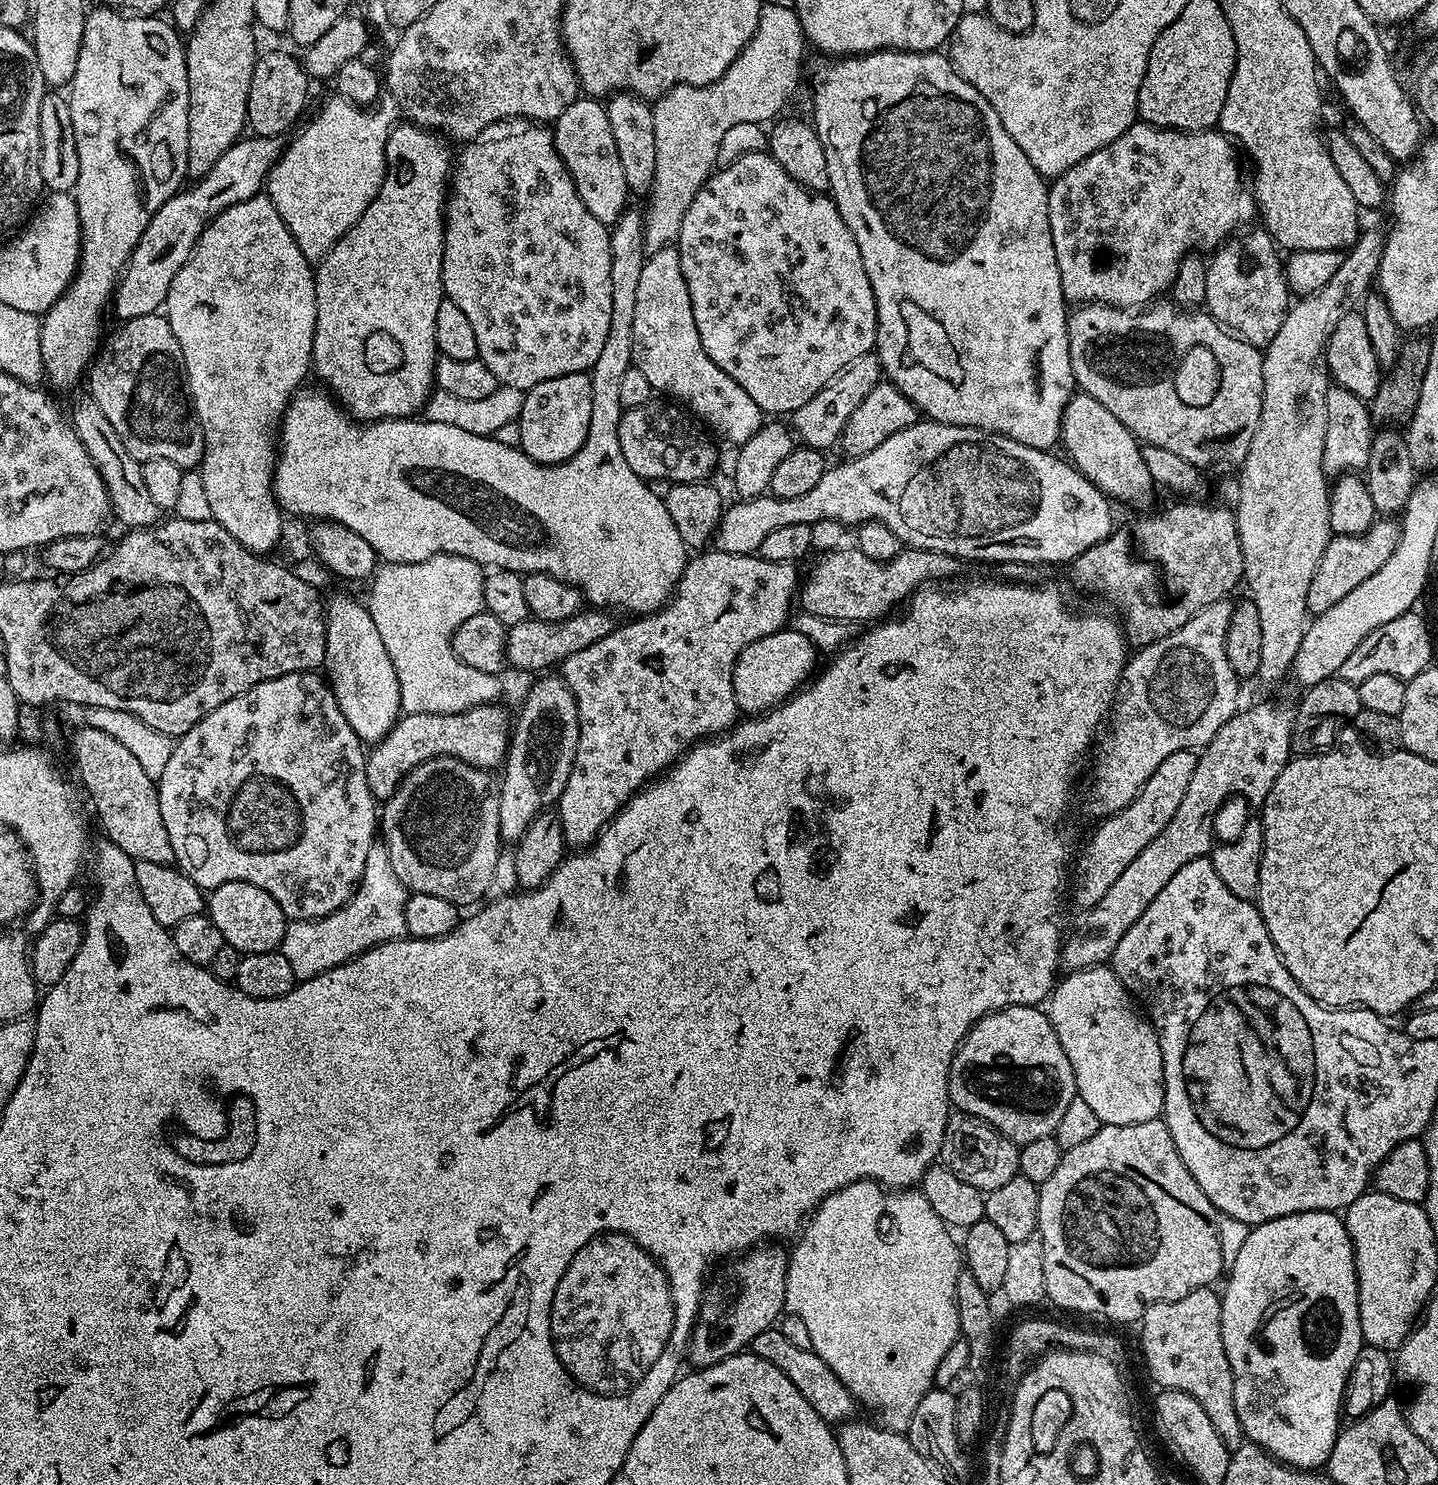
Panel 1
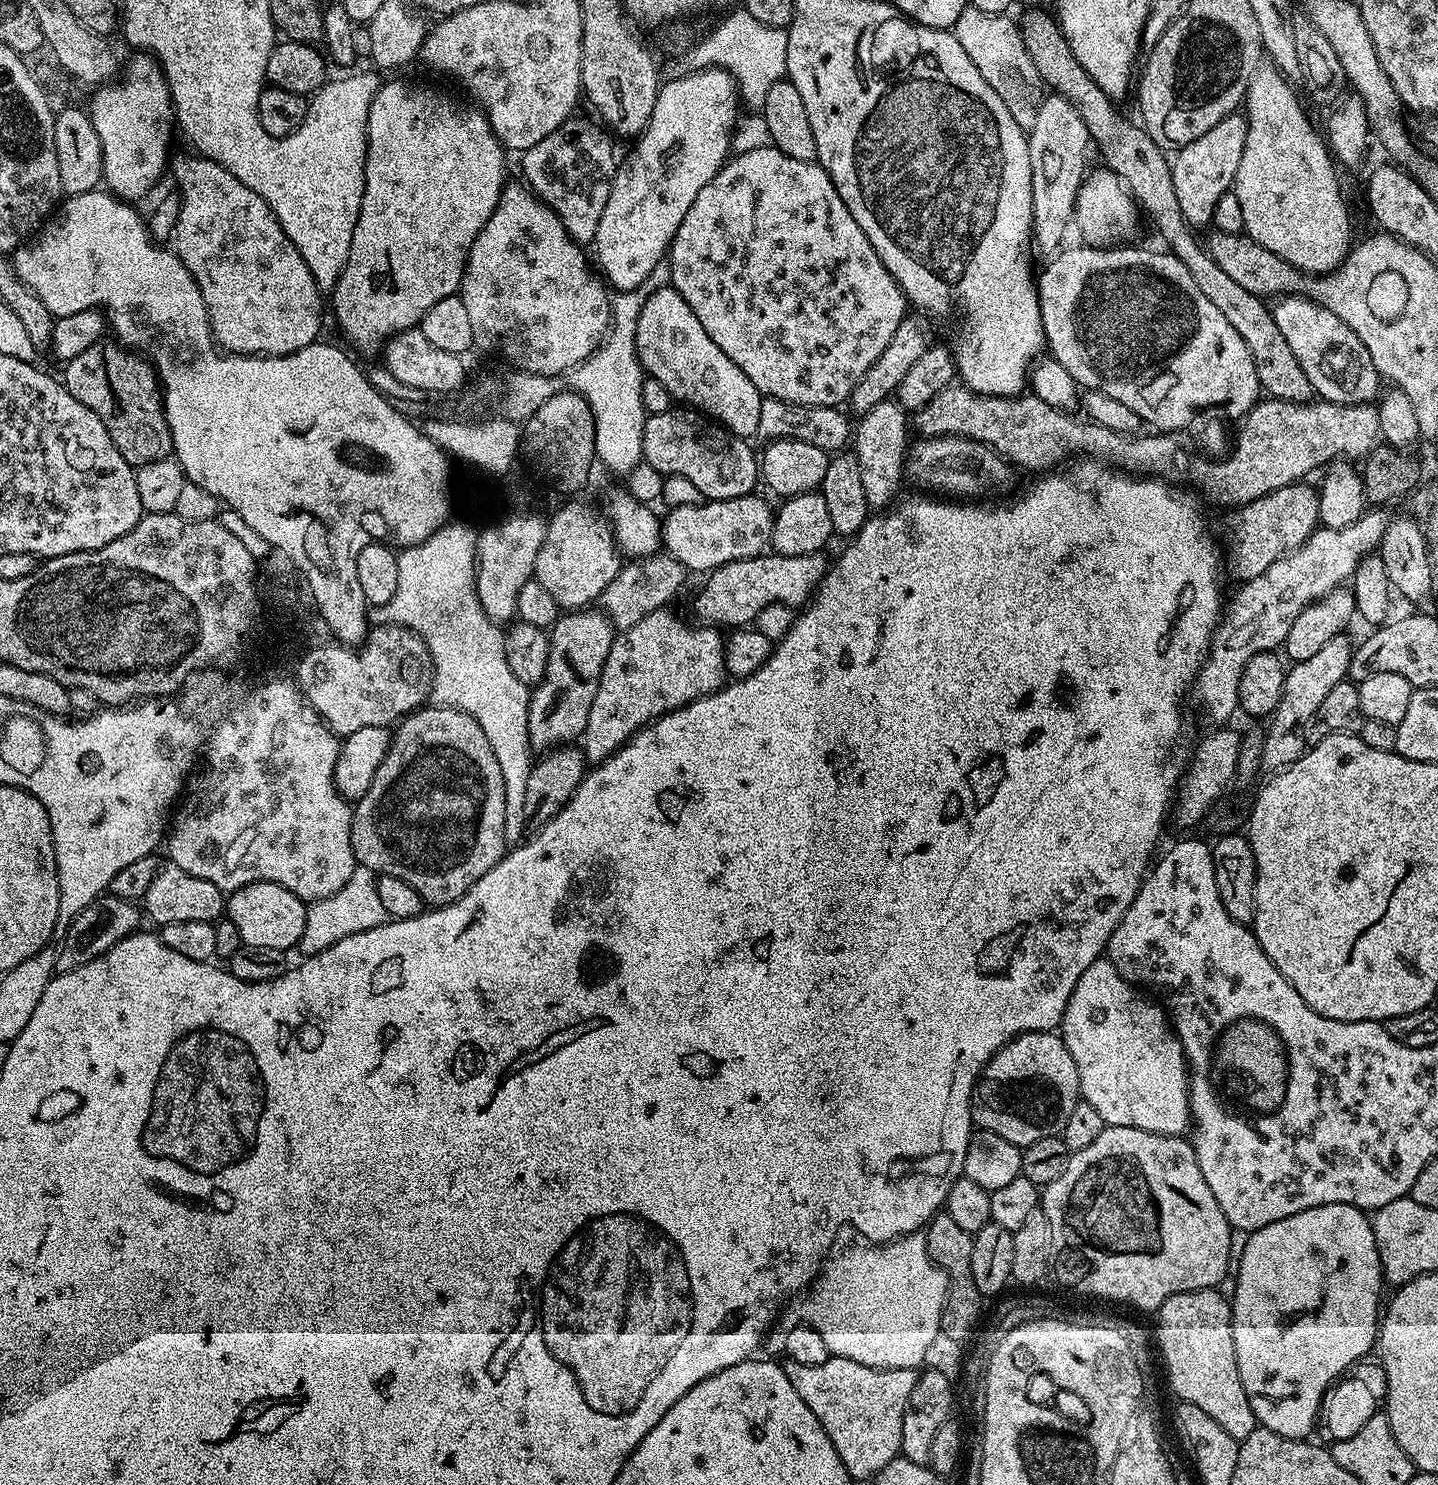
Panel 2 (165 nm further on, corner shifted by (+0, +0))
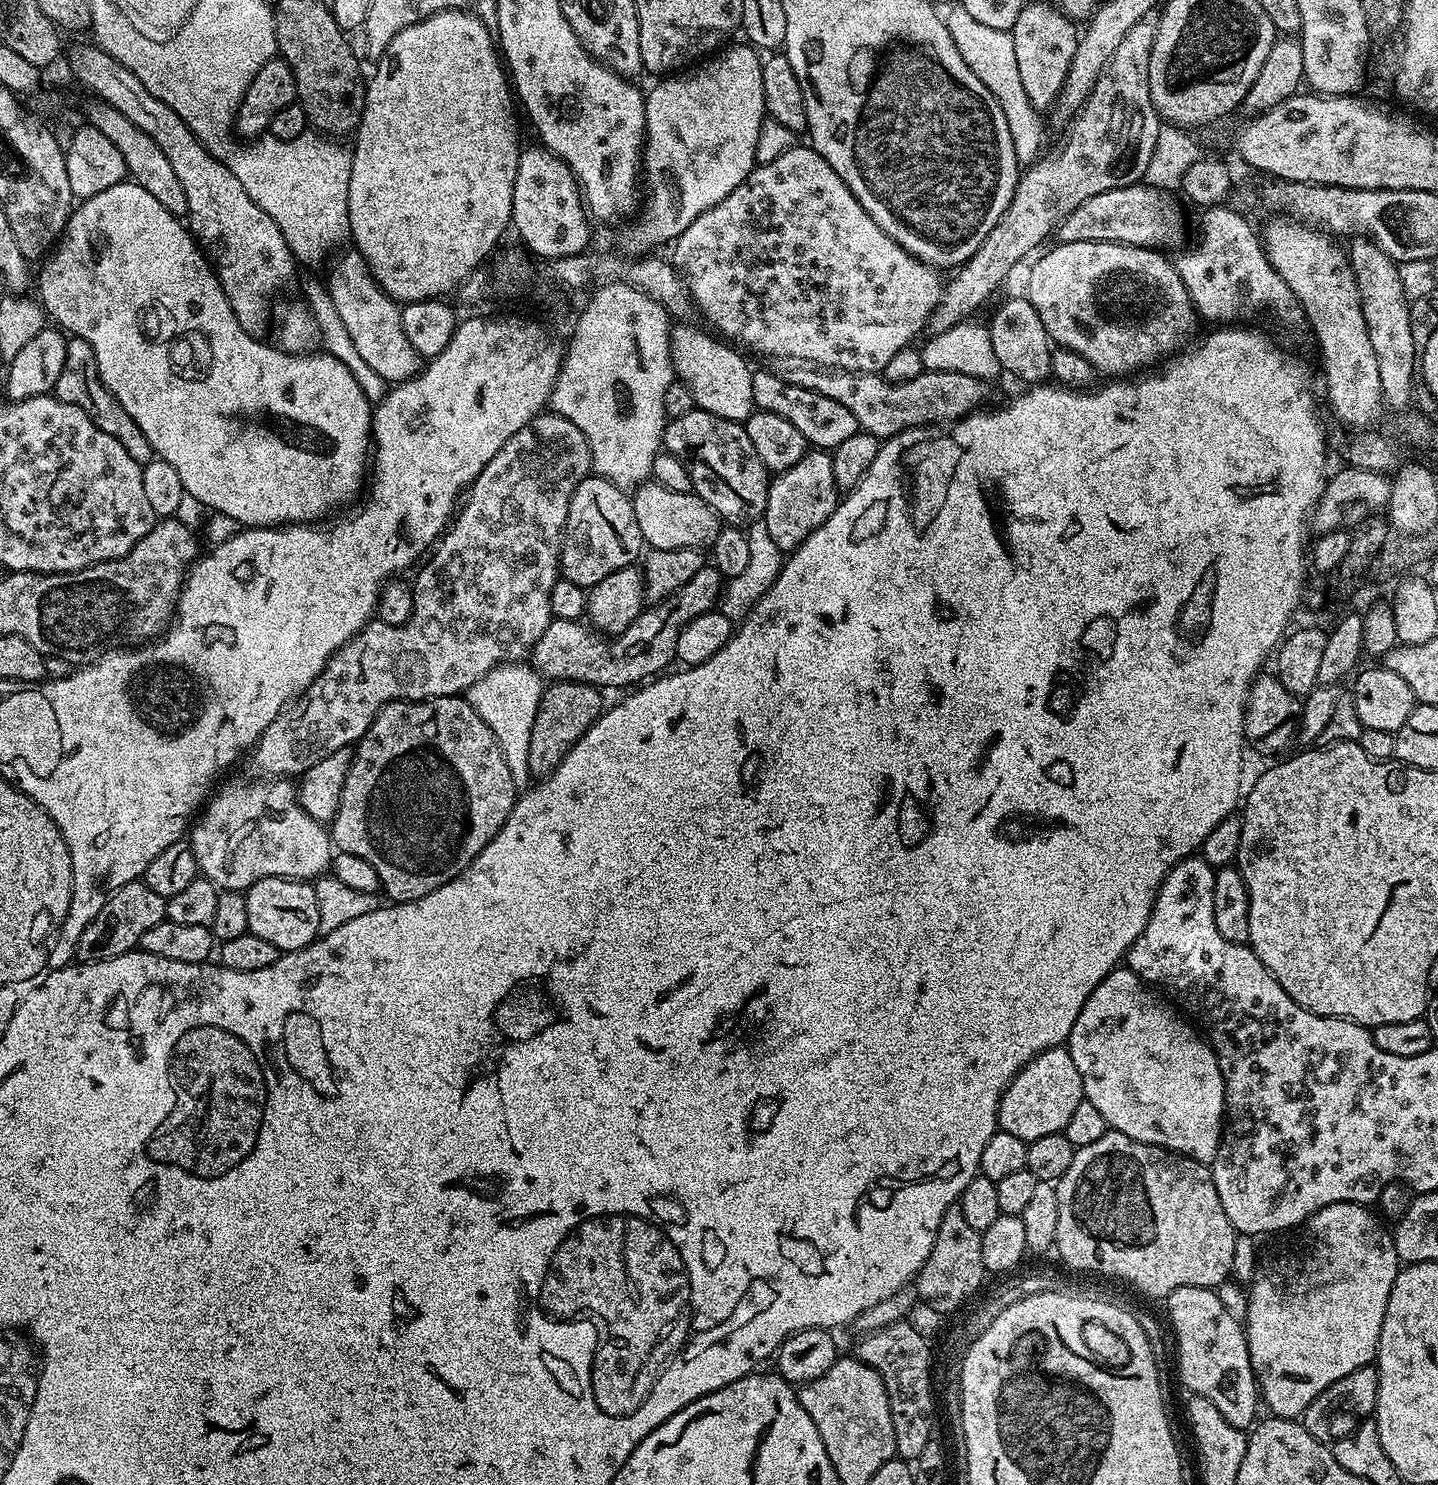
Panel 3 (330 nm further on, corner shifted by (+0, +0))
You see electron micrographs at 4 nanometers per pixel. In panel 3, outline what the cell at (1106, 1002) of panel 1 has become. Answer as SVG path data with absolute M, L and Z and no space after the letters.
M1117 966L1113 972L1106 974L1106 978L1102 978L1102 982L1098 982L1098 986L1094 986L1094 994L1090 994L1090 998L1086 998L1086 1006L1082 1006L1082 1014L1078 1014L1078 1018L1074 1022L1074 1030L1070 1030L1066 1041L1068 1053L1070 1058L1074 1058L1074 1066L1078 1066L1078 1074L1082 1078L1082 1086L1084 1087L1084 1099L1094 1102L1094 1107L1101 1112L1102 1118L1106 1118L1111 1131L1126 1134L1138 1142L1157 1144L1163 1148L1169 1148L1172 1152L1181 1152L1183 1156L1189 1156L1198 1162L1211 1165L1220 1149L1220 1138L1224 1134L1226 1123L1224 1079L1222 1078L1222 1070L1218 1066L1218 1058L1207 1039L1175 1007L1172 1009L1164 996L1155 996L1151 991L1155 992L1127 966Z

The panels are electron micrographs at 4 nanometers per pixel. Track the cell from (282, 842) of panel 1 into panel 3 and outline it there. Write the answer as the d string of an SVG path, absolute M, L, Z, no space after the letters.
M256 779L260 780L253 784L228 784L220 793L217 791L191 825L190 843L194 858L198 858L200 876L216 885L217 889L244 892L262 878L281 876L287 880L312 882L325 875L334 859L334 845L329 829L306 814L300 805L297 785L291 779Z

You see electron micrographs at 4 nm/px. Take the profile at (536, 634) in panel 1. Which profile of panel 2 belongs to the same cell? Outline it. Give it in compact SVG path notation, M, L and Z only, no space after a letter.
M657 554L633 559L625 563L614 582L602 590L598 604L613 629L623 630L642 622L646 614L654 614L654 610L671 605L672 599L680 592L684 584L686 569L683 568L673 556Z

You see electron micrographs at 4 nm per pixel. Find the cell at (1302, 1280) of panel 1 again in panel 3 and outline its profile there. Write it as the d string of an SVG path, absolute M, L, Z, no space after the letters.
M1334 1202L1330 1206L1322 1206L1309 1220L1306 1221L1304 1232L1305 1248L1293 1256L1285 1258L1281 1264L1268 1268L1259 1273L1247 1289L1248 1294L1248 1319L1246 1331L1248 1334L1248 1353L1252 1369L1256 1375L1258 1391L1262 1397L1263 1407L1274 1416L1281 1416L1287 1420L1303 1417L1305 1410L1313 1407L1320 1396L1332 1384L1337 1384L1342 1378L1356 1376L1359 1368L1364 1368L1373 1363L1376 1358L1376 1347L1382 1334L1382 1322L1386 1318L1386 1302L1390 1302L1390 1290L1394 1286L1394 1278L1400 1273L1402 1261L1396 1252L1392 1241L1392 1232L1380 1225L1381 1217L1371 1207L1350 1202Z

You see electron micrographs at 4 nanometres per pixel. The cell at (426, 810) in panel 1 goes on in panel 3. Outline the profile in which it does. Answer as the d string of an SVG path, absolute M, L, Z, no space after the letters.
M463 695L443 696L433 700L395 700L385 706L374 718L374 722L366 730L364 737L355 745L350 770L346 774L346 782L340 791L338 814L330 822L330 835L333 845L340 852L354 854L354 858L362 858L374 866L374 874L378 874L383 895L392 902L417 900L453 880L462 874L474 862L474 858L486 847L506 822L510 810L518 799L518 785L510 774L510 766L506 766L504 752L498 746L490 726L478 718L478 714Z

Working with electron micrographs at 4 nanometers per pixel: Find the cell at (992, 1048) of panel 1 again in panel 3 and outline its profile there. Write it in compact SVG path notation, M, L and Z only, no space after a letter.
M1067 1047L1039 1052L1006 1086L996 1115L999 1131L1014 1134L1014 1138L1022 1138L1025 1142L1043 1138L1046 1134L1063 1132L1078 1102L1083 1100L1082 1078Z

